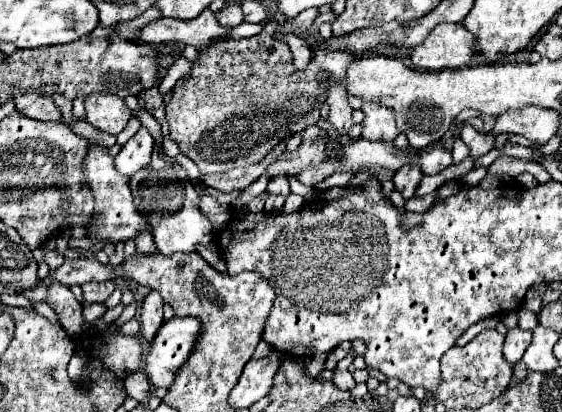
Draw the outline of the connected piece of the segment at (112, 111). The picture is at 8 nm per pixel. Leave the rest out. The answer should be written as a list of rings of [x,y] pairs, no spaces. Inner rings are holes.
[[[91,94],[85,98],[87,122],[103,132],[119,134],[133,112],[127,108],[123,98],[115,98],[115,94]]]

